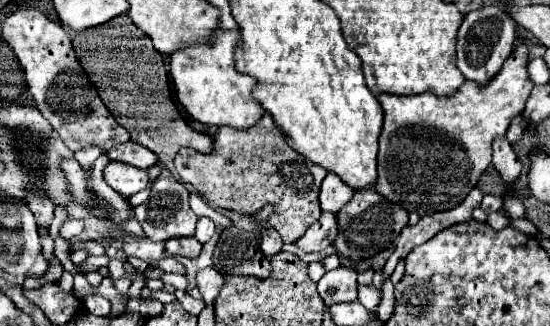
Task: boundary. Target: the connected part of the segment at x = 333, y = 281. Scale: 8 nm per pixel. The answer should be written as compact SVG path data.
M347 267L327 271L317 283L317 291L327 307L335 303L351 303L357 299L357 273Z

